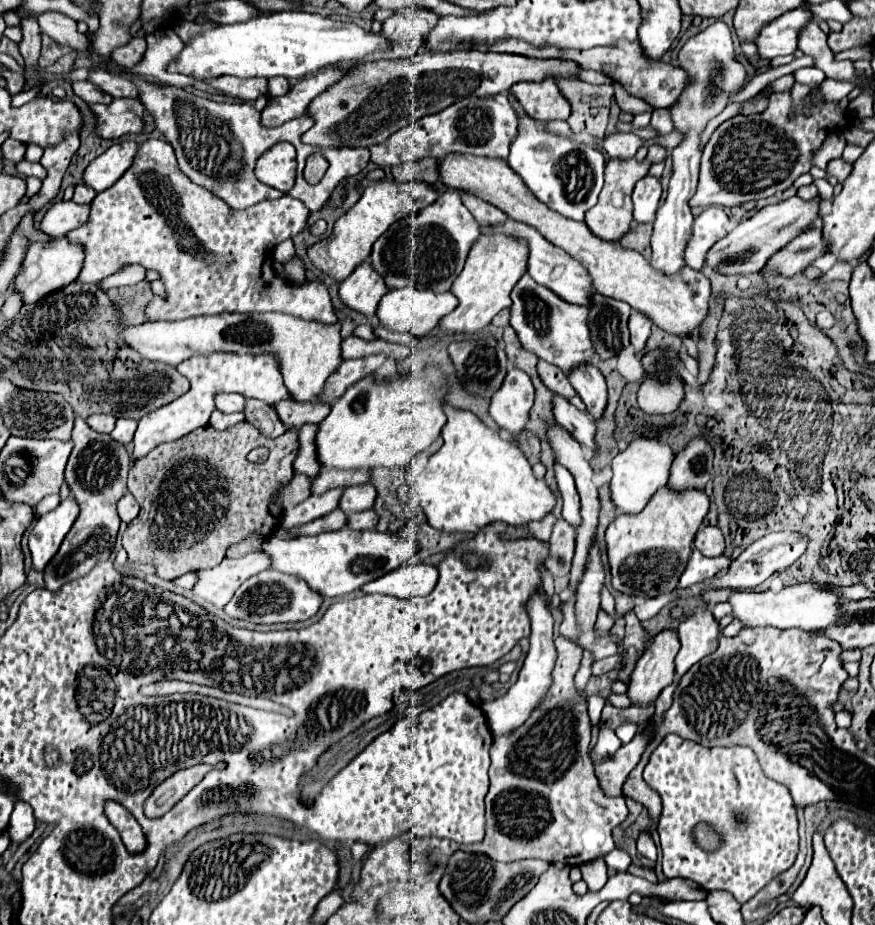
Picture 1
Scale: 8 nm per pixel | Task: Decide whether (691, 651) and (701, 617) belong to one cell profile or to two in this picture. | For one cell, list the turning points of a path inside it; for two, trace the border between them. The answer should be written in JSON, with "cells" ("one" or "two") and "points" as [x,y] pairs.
{"cells":"one","points":[[695,634]]}

